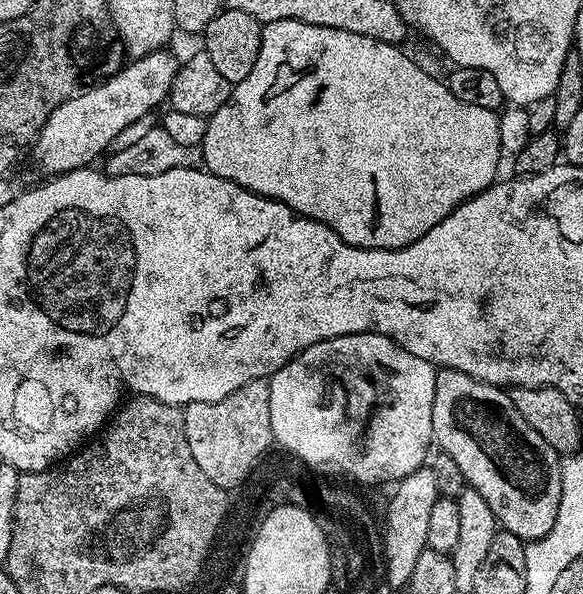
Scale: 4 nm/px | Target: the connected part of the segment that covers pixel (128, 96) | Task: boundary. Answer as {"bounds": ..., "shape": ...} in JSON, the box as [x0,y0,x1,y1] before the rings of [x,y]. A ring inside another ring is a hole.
{"bounds":[31,51,178,175],"shape":[[[158,51],[130,60],[128,63],[130,65],[123,66],[114,77],[107,78],[102,85],[93,85],[90,89],[82,88],[63,103],[59,103],[59,107],[55,107],[55,111],[51,111],[51,119],[47,119],[47,123],[43,123],[37,140],[31,145],[33,161],[35,164],[41,165],[43,172],[49,173],[45,175],[60,175],[92,166],[93,160],[112,146],[115,135],[119,135],[119,131],[123,131],[123,127],[131,127],[131,123],[135,123],[135,119],[150,116],[154,112],[152,109],[166,104],[171,91],[171,83],[177,74],[178,58],[173,58],[169,51]]]}

